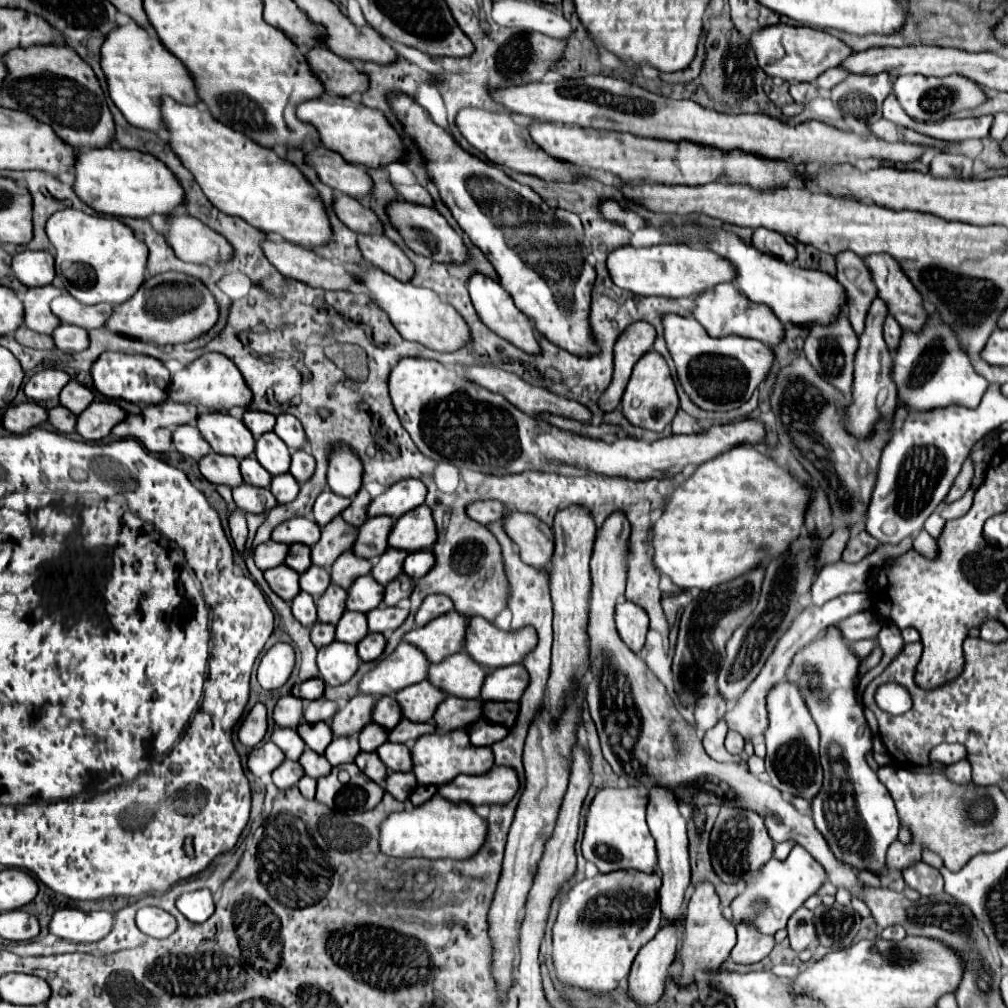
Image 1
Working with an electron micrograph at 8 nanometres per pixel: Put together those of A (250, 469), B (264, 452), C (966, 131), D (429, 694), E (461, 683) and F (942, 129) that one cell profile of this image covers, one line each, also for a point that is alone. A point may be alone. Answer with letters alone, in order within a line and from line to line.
A
B
C F
D
E

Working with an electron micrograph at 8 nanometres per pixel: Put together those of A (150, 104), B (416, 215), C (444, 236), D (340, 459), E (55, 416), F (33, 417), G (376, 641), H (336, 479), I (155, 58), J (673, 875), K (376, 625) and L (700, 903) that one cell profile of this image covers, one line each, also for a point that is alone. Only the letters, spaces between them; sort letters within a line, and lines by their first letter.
A I
B C
D H
E
F
G
J
K
L

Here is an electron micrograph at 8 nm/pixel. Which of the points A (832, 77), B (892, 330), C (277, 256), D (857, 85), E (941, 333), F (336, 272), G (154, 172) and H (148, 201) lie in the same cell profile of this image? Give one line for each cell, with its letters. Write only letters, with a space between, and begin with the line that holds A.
A
B
C F
D
E
G H

